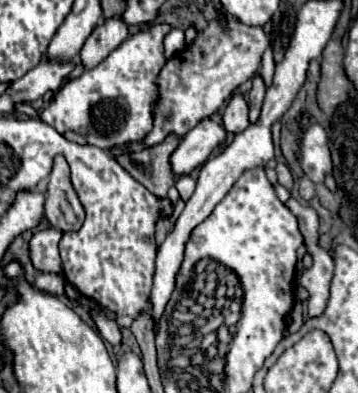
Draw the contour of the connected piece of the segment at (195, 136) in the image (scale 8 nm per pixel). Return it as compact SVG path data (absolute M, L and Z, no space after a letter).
M211 117L201 119L181 141L171 157L173 173L189 175L195 167L203 165L213 147L223 145L223 127Z

